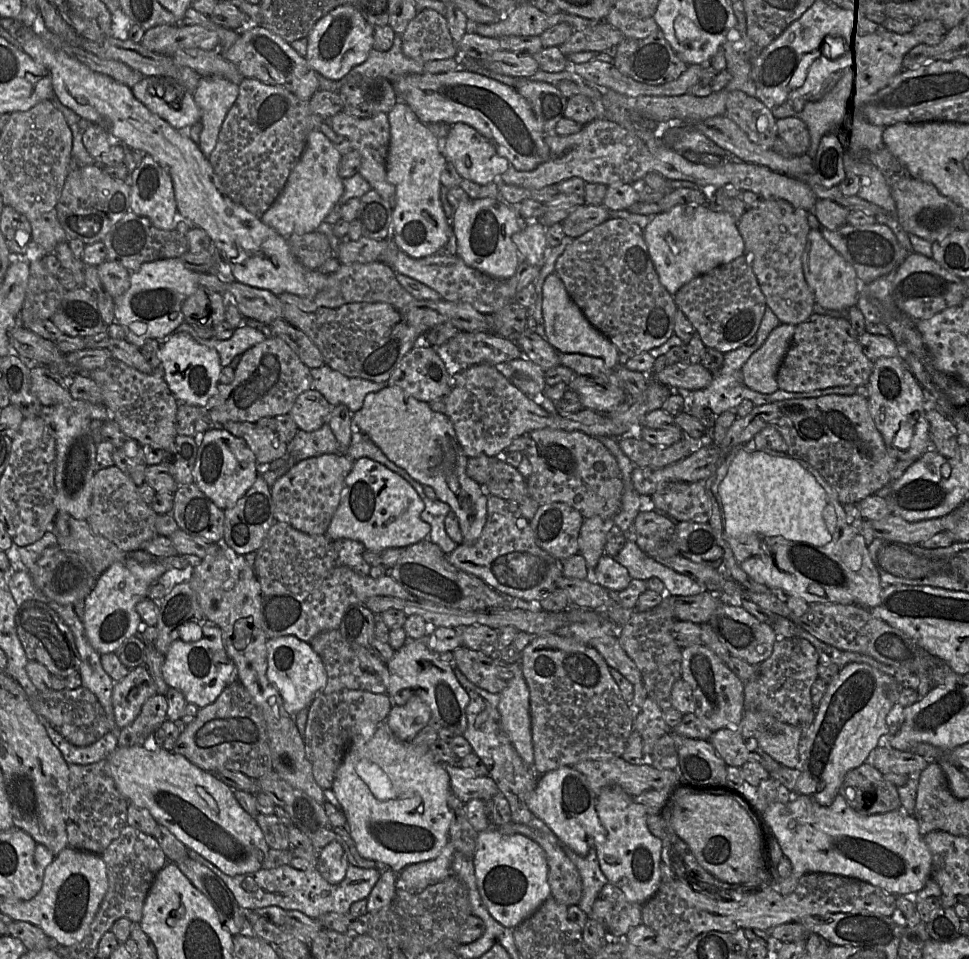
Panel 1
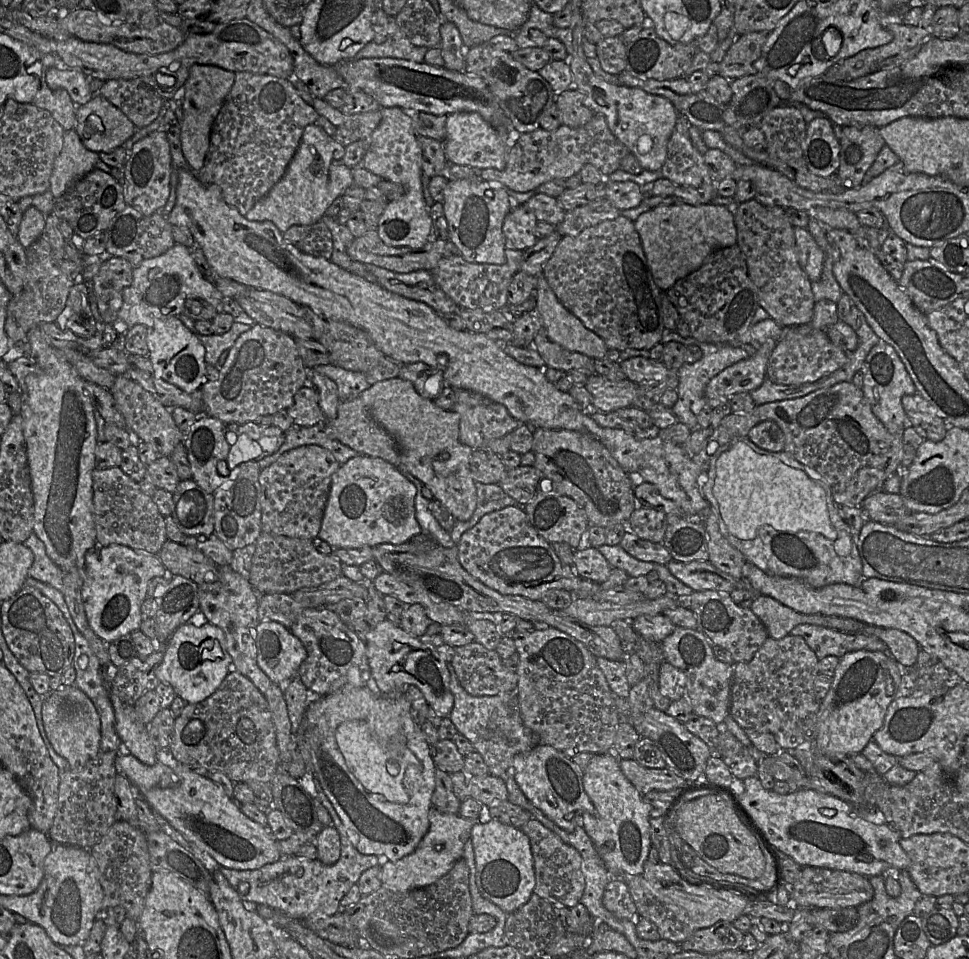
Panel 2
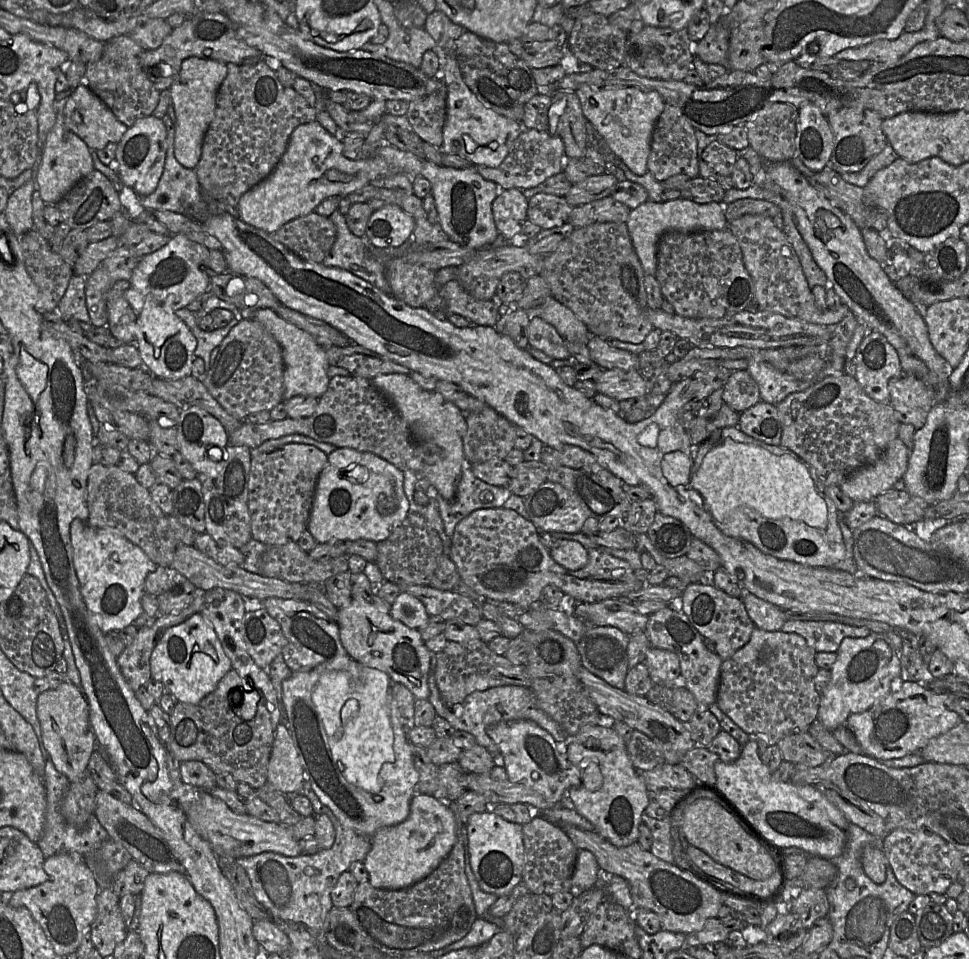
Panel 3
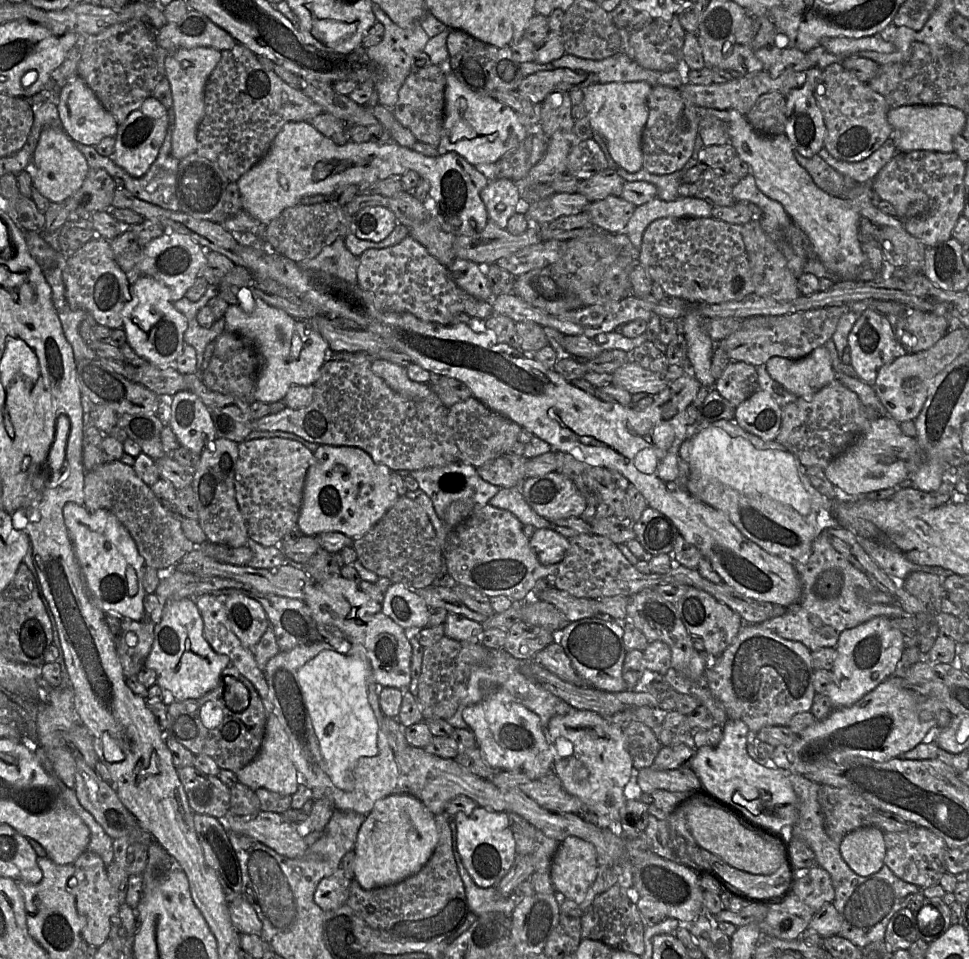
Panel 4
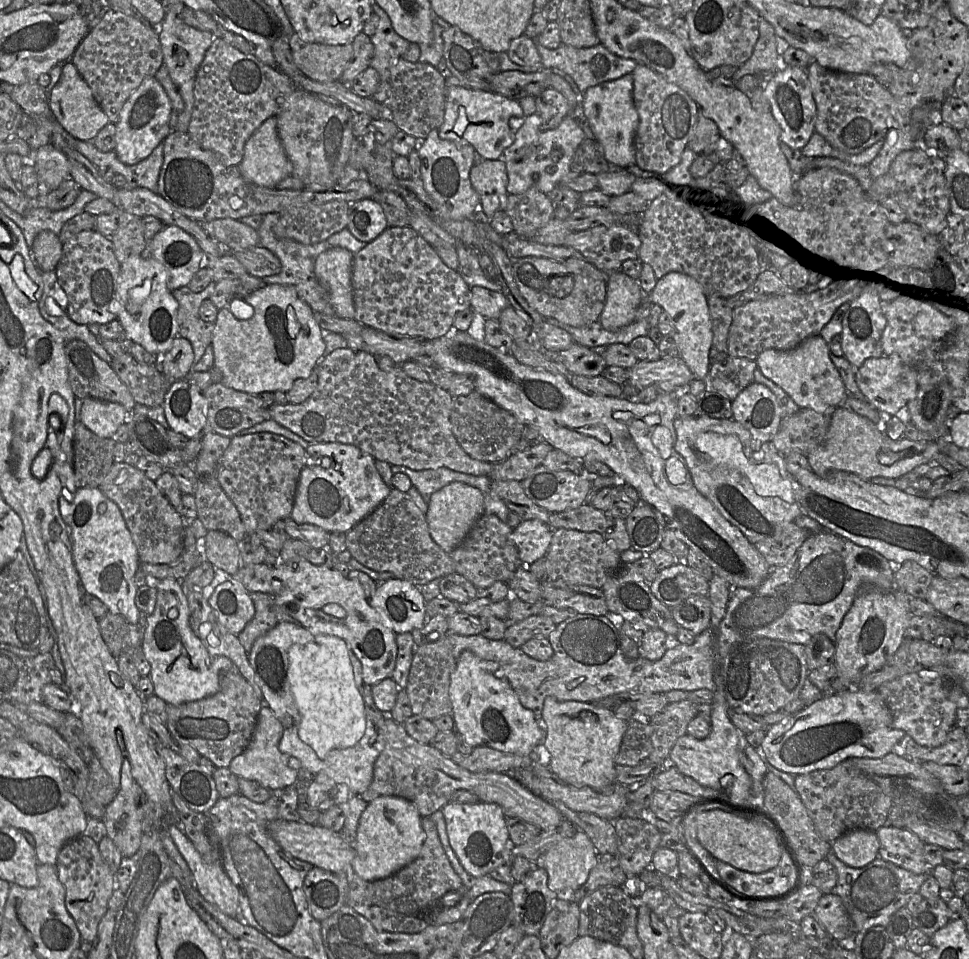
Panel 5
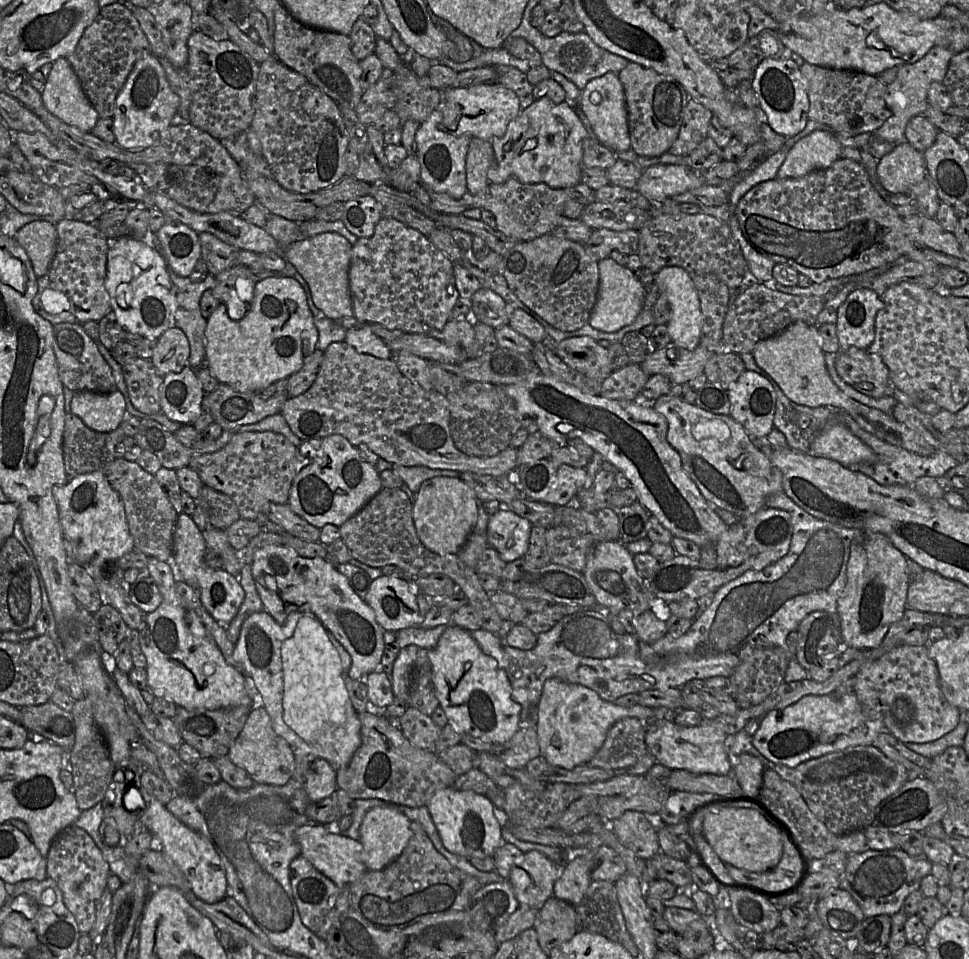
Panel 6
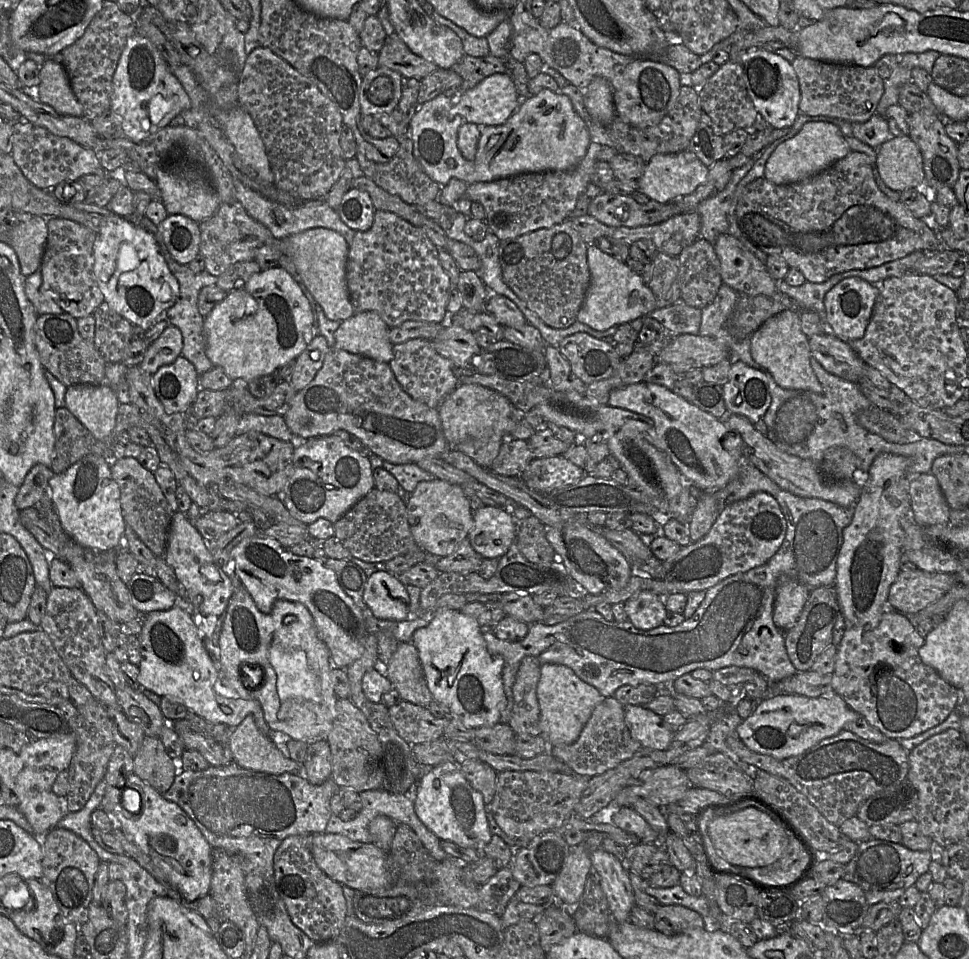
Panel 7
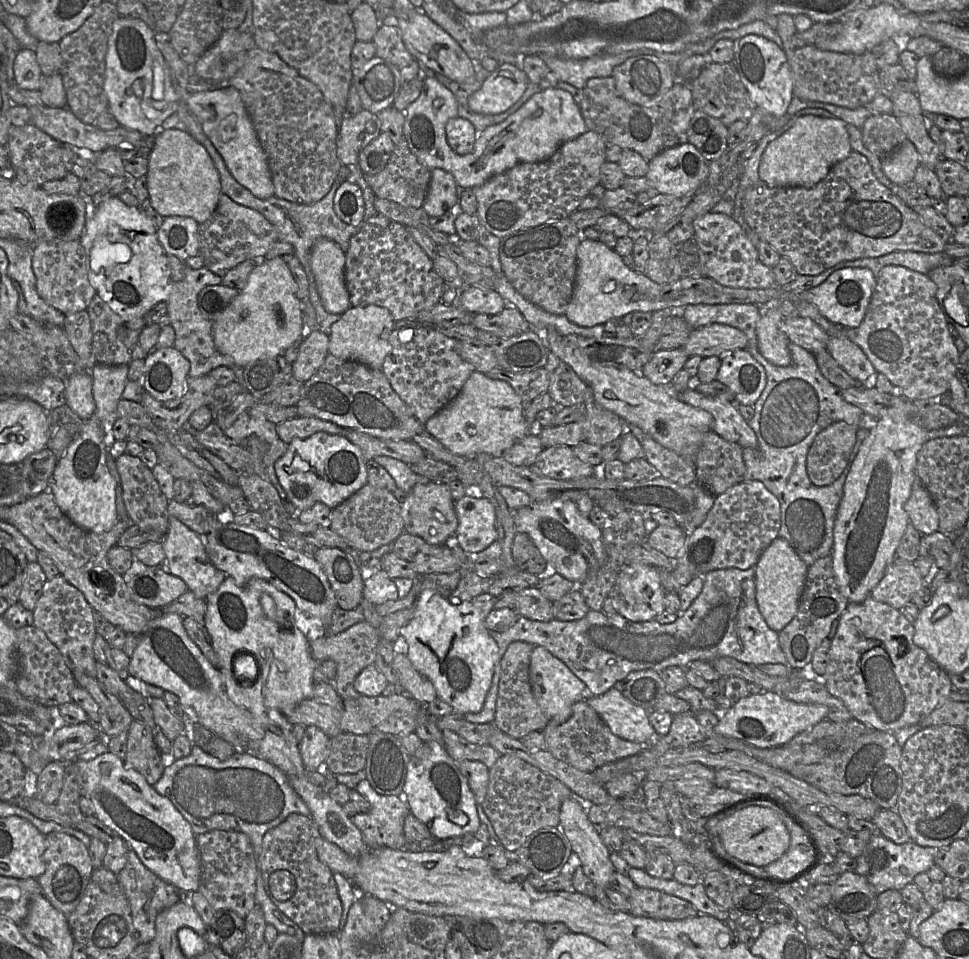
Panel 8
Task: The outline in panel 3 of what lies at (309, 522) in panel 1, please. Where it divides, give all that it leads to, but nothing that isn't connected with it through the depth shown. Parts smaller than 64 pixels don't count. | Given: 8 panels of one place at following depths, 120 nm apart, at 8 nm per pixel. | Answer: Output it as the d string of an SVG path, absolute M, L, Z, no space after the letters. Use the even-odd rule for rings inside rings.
M300 443L285 444L272 452L251 456L248 509L253 539L267 546L283 545L299 540L302 533L307 530L318 478L327 462L326 453L315 446Z

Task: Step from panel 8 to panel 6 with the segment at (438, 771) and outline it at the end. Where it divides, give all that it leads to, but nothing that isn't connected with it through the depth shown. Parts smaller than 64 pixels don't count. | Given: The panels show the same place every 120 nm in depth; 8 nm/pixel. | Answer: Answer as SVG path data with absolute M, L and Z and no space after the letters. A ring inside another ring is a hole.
M453 786L437 791L427 806L444 846L467 859L493 857L502 844L502 828L494 814L495 805L489 798Z

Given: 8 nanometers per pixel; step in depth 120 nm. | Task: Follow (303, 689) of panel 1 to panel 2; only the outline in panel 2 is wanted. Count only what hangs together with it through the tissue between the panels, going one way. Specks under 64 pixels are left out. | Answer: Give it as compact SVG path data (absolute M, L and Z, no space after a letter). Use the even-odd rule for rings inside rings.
M261 621L255 631L257 663L281 690L307 656L303 643L289 628L276 621Z

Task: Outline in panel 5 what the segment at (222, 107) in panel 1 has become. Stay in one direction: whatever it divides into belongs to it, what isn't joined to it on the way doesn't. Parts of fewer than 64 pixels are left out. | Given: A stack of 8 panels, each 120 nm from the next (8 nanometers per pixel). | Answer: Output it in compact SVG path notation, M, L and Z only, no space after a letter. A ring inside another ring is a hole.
M166 10L163 21L157 28L161 44L163 62L167 66L172 81L179 90L184 102L184 109L178 116L175 129L181 133L188 133L194 107L194 84L199 66L201 65L206 51L211 46L214 36L210 32L198 30L185 24L180 16Z

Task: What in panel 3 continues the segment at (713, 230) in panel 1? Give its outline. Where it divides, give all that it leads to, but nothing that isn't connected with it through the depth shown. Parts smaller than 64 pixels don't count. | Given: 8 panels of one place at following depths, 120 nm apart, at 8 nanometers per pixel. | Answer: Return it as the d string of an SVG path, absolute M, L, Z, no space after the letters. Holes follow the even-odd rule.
M689 199L671 201L646 201L631 210L627 227L633 247L646 275L655 276L657 270L657 245L661 236L668 231L695 232L701 230L725 230L729 222L725 216L724 202L698 204Z

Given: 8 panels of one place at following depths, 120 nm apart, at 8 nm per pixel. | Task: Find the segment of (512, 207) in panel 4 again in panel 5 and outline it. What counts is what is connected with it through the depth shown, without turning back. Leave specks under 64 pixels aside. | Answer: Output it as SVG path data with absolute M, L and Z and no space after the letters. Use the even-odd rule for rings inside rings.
M478 159L470 171L470 180L480 198L480 209L490 219L507 202L508 175L503 159Z

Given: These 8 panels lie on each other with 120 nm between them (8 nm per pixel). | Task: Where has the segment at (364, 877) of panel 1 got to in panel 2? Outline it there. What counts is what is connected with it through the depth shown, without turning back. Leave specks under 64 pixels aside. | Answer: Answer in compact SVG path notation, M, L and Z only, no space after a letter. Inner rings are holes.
M154 811L155 818L160 829L169 836L172 840L178 843L185 850L190 852L197 860L199 860L211 873L219 871L223 874L229 884L237 891L240 898L246 904L262 904L268 905L274 909L282 911L298 921L303 921L306 918L328 918L335 915L340 910L340 901L350 888L357 884L361 874L369 868L379 866L376 855L365 855L360 853L351 841L351 837L345 828L345 832L340 832L338 826L335 828L339 832L341 841L341 855L333 865L326 865L318 859L310 860L306 858L298 858L296 855L282 857L274 863L269 863L256 870L235 870L220 866L210 855L201 851L194 843L188 841L182 833L175 830L161 815Z

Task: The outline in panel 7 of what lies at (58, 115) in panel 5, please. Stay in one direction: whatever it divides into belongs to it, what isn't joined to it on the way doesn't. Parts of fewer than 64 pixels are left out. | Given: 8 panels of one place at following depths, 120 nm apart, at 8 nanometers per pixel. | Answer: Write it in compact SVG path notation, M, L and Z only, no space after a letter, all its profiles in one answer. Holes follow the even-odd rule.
M47 59L40 68L40 85L35 96L60 114L83 116L83 107L71 88L63 64L54 59Z

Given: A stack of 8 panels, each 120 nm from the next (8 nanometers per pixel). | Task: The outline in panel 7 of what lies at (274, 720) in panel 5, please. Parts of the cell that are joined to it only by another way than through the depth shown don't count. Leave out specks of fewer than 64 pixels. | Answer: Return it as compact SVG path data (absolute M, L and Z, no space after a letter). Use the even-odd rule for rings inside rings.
M248 715L238 726L233 728L227 746L233 761L242 768L273 775L287 772L303 774L301 766L279 749L269 735L260 731L252 715Z

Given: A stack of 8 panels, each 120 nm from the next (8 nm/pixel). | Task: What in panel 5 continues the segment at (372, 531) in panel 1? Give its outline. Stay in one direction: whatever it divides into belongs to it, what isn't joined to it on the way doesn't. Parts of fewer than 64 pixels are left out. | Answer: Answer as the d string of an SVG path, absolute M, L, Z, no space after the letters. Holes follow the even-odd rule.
M317 443L310 444L305 451L308 465L301 471L291 513L291 518L298 524L312 524L329 533L347 533L391 492L392 487L384 482L375 467L376 459L354 445Z

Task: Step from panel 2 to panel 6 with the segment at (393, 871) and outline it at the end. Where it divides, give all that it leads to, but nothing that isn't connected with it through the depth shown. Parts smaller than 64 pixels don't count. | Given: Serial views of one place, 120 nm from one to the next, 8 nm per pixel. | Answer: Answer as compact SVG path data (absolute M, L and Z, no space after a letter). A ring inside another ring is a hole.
M395 804L377 806L366 812L359 841L368 871L384 869L403 852L411 838L410 824Z

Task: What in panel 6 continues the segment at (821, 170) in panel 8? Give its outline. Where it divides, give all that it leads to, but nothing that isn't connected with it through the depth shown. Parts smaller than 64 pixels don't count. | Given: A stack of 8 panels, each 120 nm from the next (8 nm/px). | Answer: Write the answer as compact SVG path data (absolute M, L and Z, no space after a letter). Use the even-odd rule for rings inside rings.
M814 130L788 152L777 178L797 178L829 167L840 158L843 146L830 132Z

